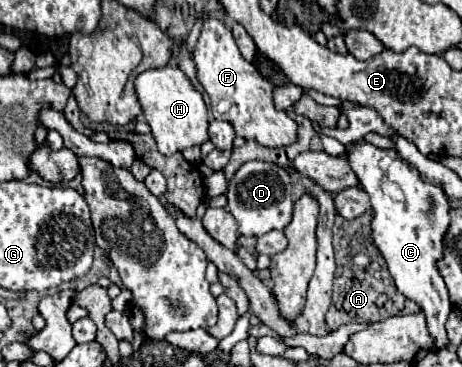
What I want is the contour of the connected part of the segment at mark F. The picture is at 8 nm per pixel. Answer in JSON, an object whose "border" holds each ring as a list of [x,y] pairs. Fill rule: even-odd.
{"border":[[[209,17],[203,23],[197,47],[193,51],[193,61],[197,65],[197,77],[211,99],[213,117],[229,121],[239,137],[255,139],[261,147],[287,147],[297,141],[297,123],[287,117],[285,111],[277,111],[273,105],[273,85],[259,75],[259,71],[243,59],[231,31],[223,21]],[[219,103],[227,103],[227,111],[219,111]]]}

